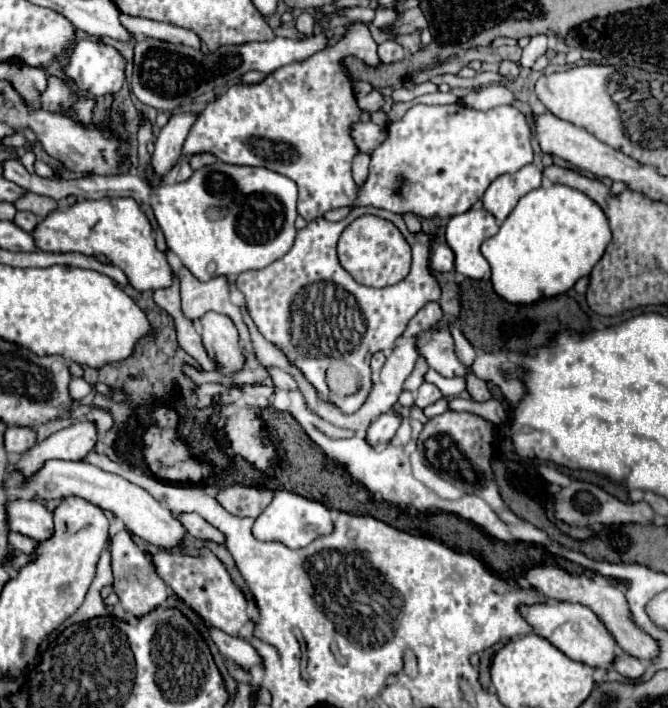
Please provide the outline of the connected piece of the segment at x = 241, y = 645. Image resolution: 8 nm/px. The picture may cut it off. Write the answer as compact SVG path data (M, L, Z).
M204 623L210 637L214 639L216 647L220 649L220 653L228 659L232 659L234 663L240 663L240 667L248 667L252 669L254 665L262 665L262 659L260 655L254 651L254 647L250 643L246 643L242 637L236 637L236 635L228 635L208 623Z

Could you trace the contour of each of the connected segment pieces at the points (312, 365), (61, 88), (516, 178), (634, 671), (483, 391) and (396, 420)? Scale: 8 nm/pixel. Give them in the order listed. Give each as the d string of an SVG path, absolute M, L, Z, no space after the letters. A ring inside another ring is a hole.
M356 207L350 211L348 217L344 217L342 221L336 221L336 223L326 221L322 217L308 221L308 225L304 229L298 229L292 249L282 259L270 263L264 269L240 273L236 279L236 285L246 297L246 309L250 313L254 325L258 327L258 331L270 343L274 343L294 367L298 367L302 371L306 381L316 389L318 399L336 405L346 415L352 415L354 411L358 411L364 405L364 401L372 389L370 357L376 351L392 349L396 345L396 339L404 333L408 321L426 303L440 299L440 285L430 273L430 241L432 241L430 235L410 233L400 215L392 215L390 211L380 211L374 207ZM362 215L376 215L376 217L382 217L386 221L394 223L400 229L400 233L404 235L404 239L408 241L408 245L412 247L412 269L410 269L408 277L404 277L396 285L388 285L382 289L360 285L338 261L336 243L338 243L342 231L354 219L362 217Z
M50 77L48 89L42 95L42 109L60 113L60 107L64 107L64 103L68 103L68 99L72 99L72 87L58 77Z
M528 163L512 175L500 175L498 179L494 179L484 193L482 203L496 217L496 221L502 223L516 207L518 199L524 197L528 191L538 189L540 181L542 181L540 167Z
M616 649L616 659L614 659L612 667L614 667L620 675L624 675L626 679L632 679L632 681L638 679L638 677L644 673L644 665L642 665L636 657L624 653L622 649Z
M466 375L466 383L468 383L466 389L468 389L472 401L482 403L482 401L492 399L492 395L490 395L490 391L488 391L488 387L486 387L486 383L482 379L476 379L474 375Z
M388 411L380 417L376 417L370 427L368 427L368 433L366 433L366 441L372 445L372 447L380 447L380 445L386 445L394 439L398 427L400 427L400 415L394 413L394 411Z

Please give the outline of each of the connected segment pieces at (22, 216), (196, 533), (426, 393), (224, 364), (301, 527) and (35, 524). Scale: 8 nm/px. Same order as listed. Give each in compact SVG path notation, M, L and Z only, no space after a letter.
M16 211L14 223L16 223L20 229L24 229L24 231L30 233L30 231L34 231L34 227L36 227L36 223L38 223L38 217L32 215L30 211Z
M176 513L176 519L182 523L182 527L196 539L210 539L218 545L224 545L224 535L216 531L208 521L204 521L198 513Z
M422 383L420 389L416 391L416 405L418 405L420 409L424 409L424 407L436 403L436 401L442 399L442 397L444 397L444 395L440 393L440 389L438 389L436 385L432 385L432 383Z
M208 311L200 319L202 343L208 355L220 363L222 373L236 373L244 367L244 355L238 345L238 331L226 315Z
M278 491L274 501L270 503L268 509L264 509L252 527L252 533L258 539L264 541L280 541L290 549L300 549L310 545L316 537L330 535L334 531L334 521L330 517L330 509L326 509L320 501L306 499L302 495L290 493L290 491Z
M22 499L10 501L8 525L12 527L12 531L32 537L38 543L54 535L52 511L48 511L40 501L22 501Z

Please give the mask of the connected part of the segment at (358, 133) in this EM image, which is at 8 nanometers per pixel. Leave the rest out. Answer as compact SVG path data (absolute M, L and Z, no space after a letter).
M358 121L358 123L352 123L350 125L350 135L356 143L356 147L362 151L362 153L372 153L382 141L384 141L384 135L386 131L378 125L374 125L372 121Z

